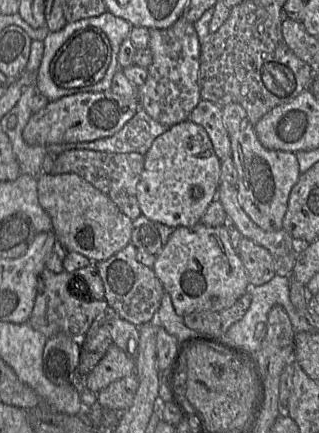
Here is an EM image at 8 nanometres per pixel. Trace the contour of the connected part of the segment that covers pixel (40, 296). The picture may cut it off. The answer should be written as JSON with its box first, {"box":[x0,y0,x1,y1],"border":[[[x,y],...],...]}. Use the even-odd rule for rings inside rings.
{"box":[27,268,109,338],"border":[[[45,268],[38,277],[35,303],[27,323],[47,338],[54,337],[57,334],[65,334],[71,337],[85,337],[92,322],[109,305],[105,299],[94,300],[91,295],[90,301],[88,301],[88,297],[86,300],[83,293],[84,289],[82,288],[82,279],[82,277],[77,276],[74,272],[64,270],[57,273]],[[72,278],[74,278],[74,287],[78,293],[73,289],[69,290],[69,283]]]}

